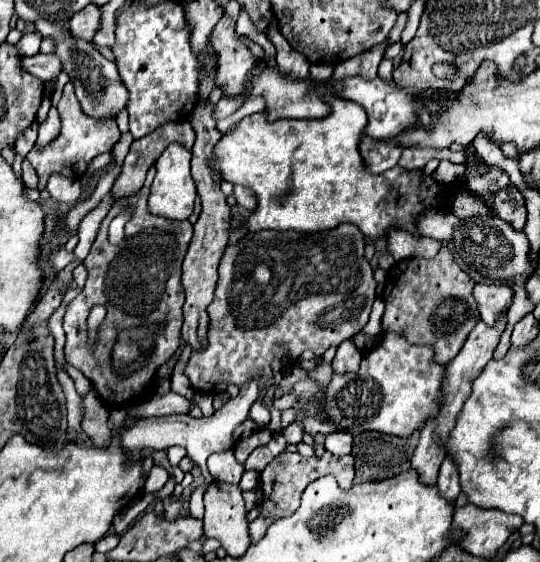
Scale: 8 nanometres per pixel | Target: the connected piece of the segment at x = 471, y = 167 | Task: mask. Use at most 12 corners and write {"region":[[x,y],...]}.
{"region":[[468,155],[462,165],[478,175],[490,171],[490,165],[478,155]]}

